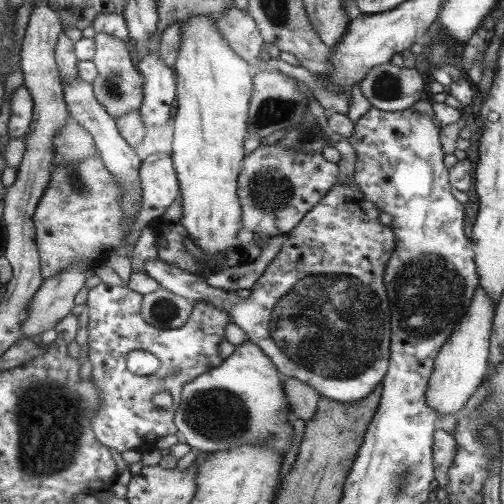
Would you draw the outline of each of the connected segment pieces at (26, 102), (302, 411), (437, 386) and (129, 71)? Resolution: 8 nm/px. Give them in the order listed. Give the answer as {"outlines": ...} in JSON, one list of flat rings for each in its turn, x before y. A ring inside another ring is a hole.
{"outlines":[[[24,83,10,96,11,116,9,133,14,138,26,137,34,124,36,103,30,88]],[[286,377,285,389,296,418,304,422,312,420,316,414,317,402,321,394,312,386,292,377]],[[478,286,478,292,473,296,469,311,465,313,461,324,456,328,448,342,441,348,436,358,436,366,430,375,429,387,426,390,426,400,437,412,438,417,456,415,470,398,476,394,478,387,485,382,489,372,489,356,492,346,493,319,496,316,495,303,489,298,489,293]],[[104,32,97,33,95,39,98,48,94,62,98,65,100,74,93,82,94,90,98,100,106,105,112,117,118,120,128,111,134,111,142,106,142,84,145,84,145,77,140,76,141,72,136,70,125,40]]]}

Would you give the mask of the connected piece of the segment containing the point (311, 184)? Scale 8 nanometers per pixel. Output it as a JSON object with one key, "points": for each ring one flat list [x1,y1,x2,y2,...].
{"points":[[260,144,250,153,250,156,246,156,245,163,242,164,242,173,237,182,237,196,240,198,242,206,243,228,254,233,256,237,269,236,269,238,274,238,292,232,297,224,302,222,302,219,325,199,332,191,334,184,339,182,338,166,326,160,322,150,312,152,312,154,304,154,304,152,294,152,282,144]]}

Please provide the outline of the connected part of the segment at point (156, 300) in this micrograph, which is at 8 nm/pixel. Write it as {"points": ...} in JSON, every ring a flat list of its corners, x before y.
{"points":[[161,287,156,292,144,296,141,314,154,328,180,328,189,322,193,304,185,297]]}

